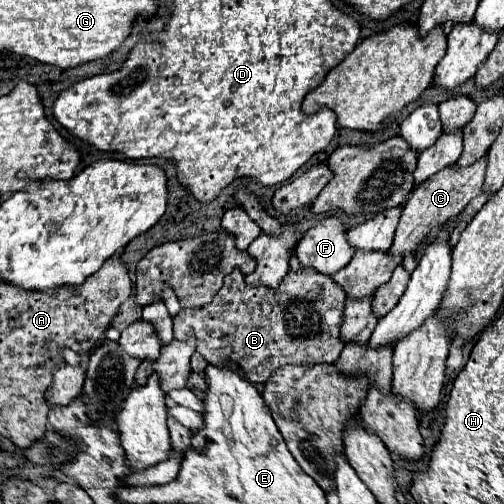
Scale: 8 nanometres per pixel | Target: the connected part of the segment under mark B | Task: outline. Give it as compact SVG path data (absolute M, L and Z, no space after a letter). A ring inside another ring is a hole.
M234 268L224 278L224 286L214 294L212 302L202 308L182 308L174 318L174 336L184 340L188 334L196 336L198 352L210 364L238 362L246 378L254 384L266 382L270 374L284 364L312 364L312 362L336 362L344 340L340 336L342 314L344 314L344 290L332 280L332 276L320 274L314 268L302 268L298 272L286 274L278 288L262 286L256 288L244 280L240 268Z

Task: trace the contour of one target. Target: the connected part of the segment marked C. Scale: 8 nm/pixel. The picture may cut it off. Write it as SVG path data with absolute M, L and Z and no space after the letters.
M482 156L480 160L476 160L470 166L460 168L458 164L448 166L444 170L440 170L438 174L434 174L432 178L428 178L426 182L418 184L412 192L412 196L408 198L402 216L400 216L400 224L396 228L394 234L394 244L390 248L392 254L414 254L418 244L426 238L430 228L436 228L440 224L444 224L446 220L454 220L462 208L482 192L482 184L484 184L484 174L486 174L486 156Z

